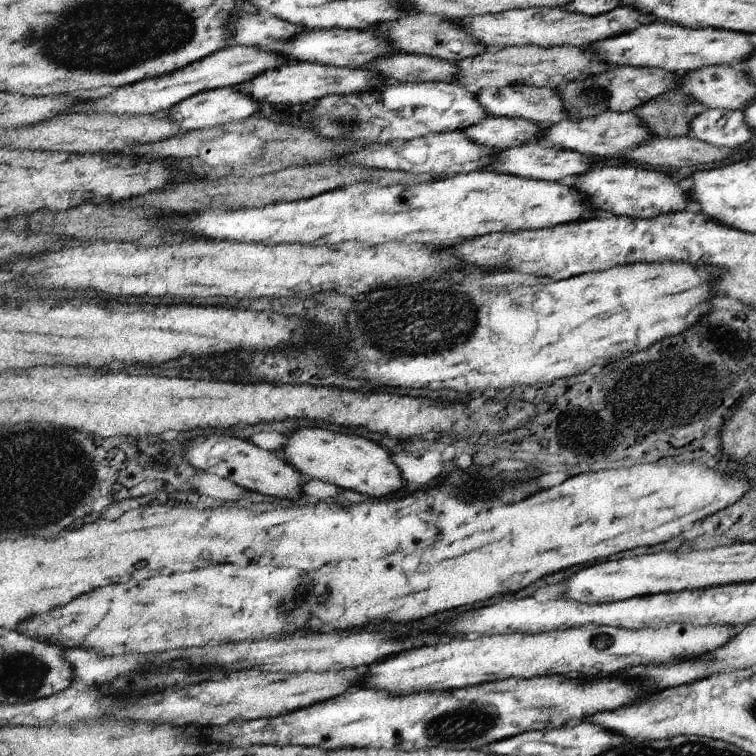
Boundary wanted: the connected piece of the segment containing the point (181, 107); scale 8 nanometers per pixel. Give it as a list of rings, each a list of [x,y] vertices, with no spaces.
[[[222,87],[184,99],[170,112],[186,130],[193,132],[243,121],[260,107],[257,100],[235,87]]]

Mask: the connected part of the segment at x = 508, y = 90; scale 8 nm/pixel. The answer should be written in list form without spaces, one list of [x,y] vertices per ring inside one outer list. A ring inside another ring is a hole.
[[[510,85],[507,87],[491,87],[480,89],[476,98],[492,116],[523,118],[541,126],[568,119],[569,114],[563,107],[563,100],[557,95],[557,90],[550,87],[530,85]]]

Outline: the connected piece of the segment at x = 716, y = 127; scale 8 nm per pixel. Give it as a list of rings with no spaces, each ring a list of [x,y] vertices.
[[[708,109],[693,120],[687,135],[717,147],[736,148],[747,143],[752,133],[743,110]]]

